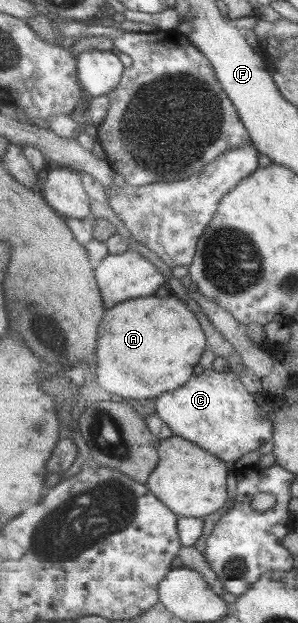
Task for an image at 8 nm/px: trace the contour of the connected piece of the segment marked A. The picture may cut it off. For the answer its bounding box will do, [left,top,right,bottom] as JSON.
[96,292,204,399]

